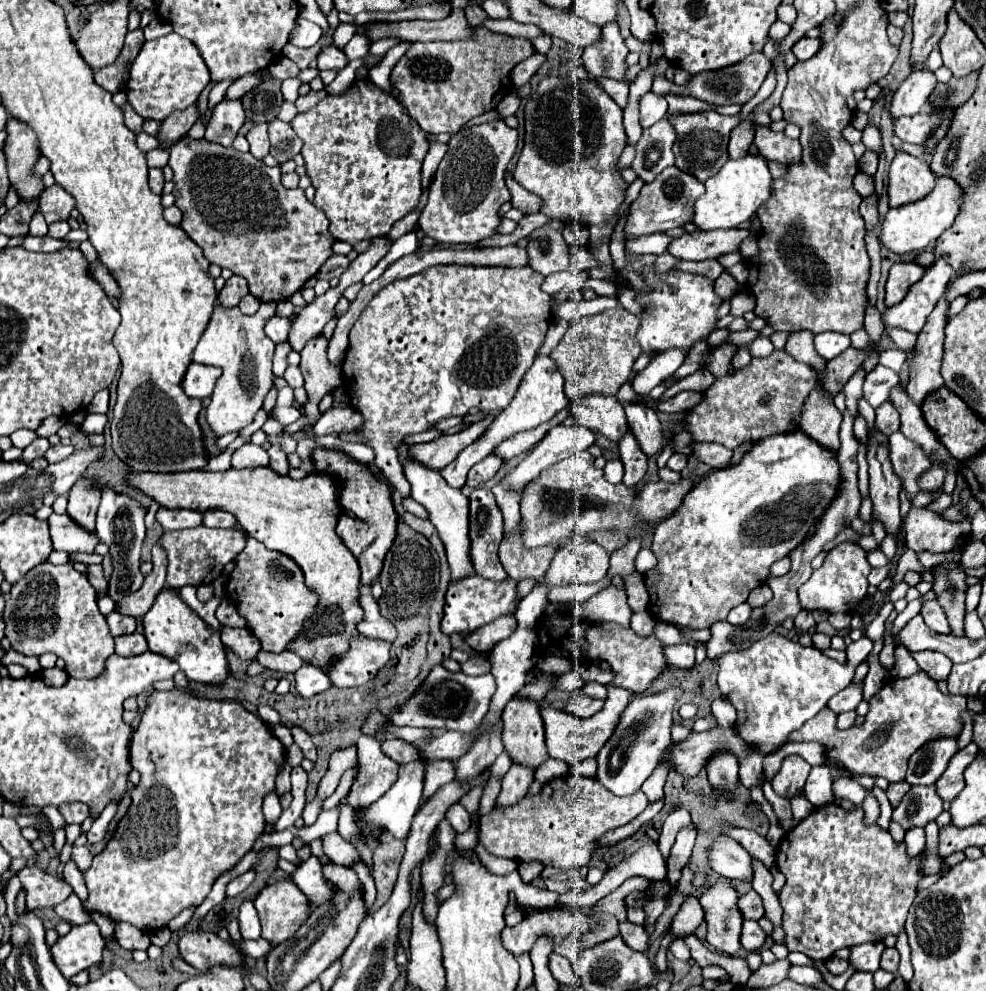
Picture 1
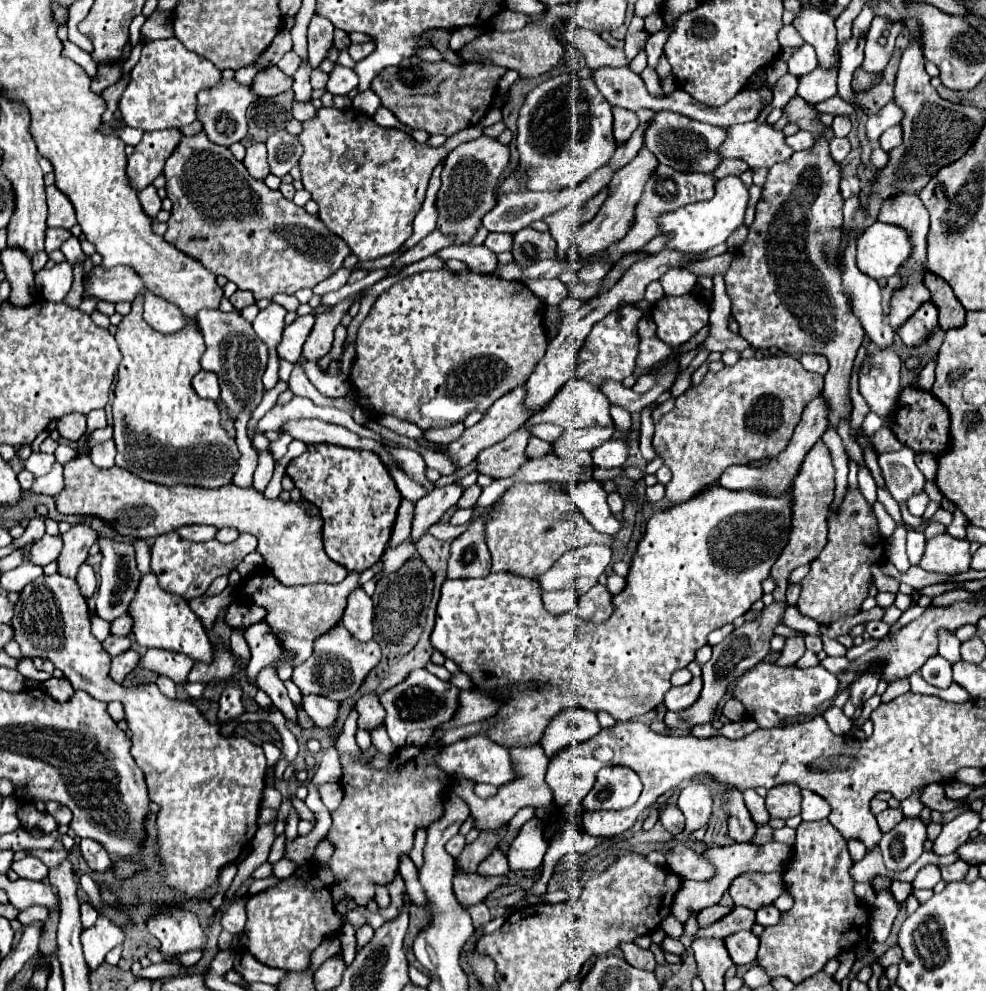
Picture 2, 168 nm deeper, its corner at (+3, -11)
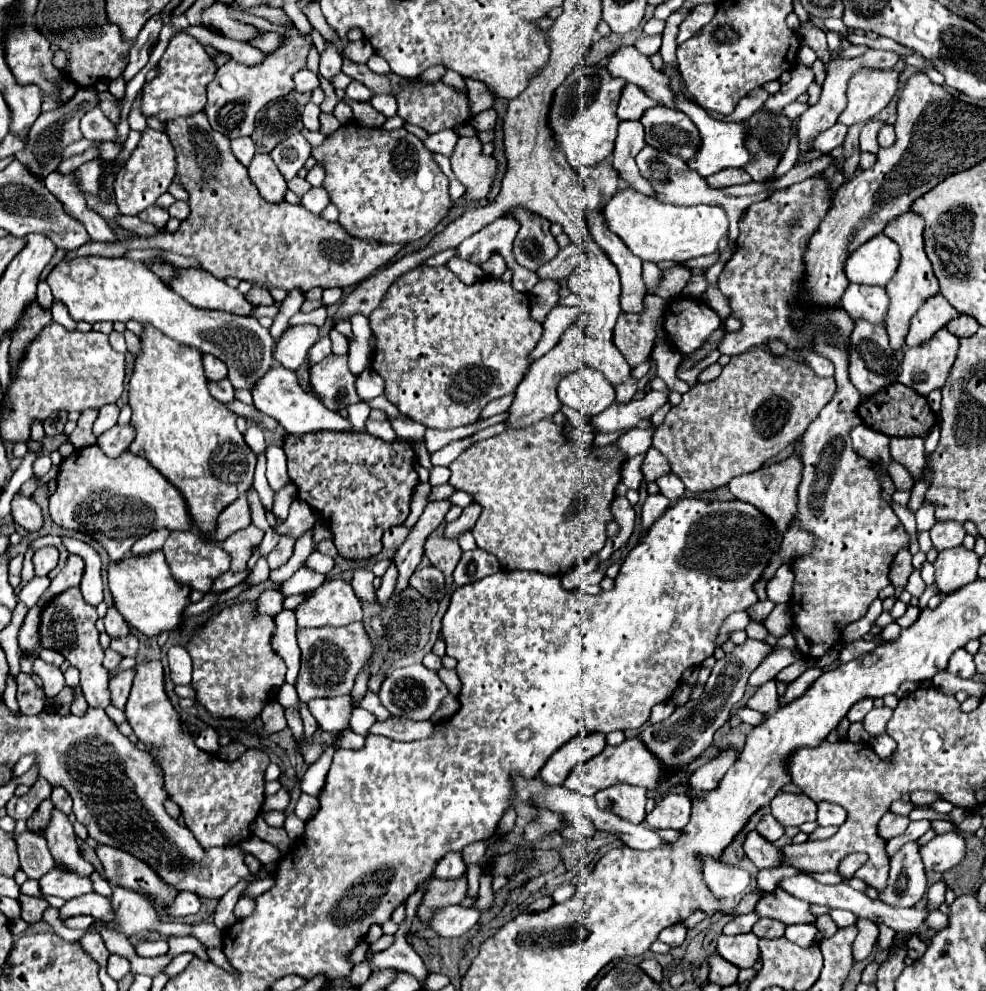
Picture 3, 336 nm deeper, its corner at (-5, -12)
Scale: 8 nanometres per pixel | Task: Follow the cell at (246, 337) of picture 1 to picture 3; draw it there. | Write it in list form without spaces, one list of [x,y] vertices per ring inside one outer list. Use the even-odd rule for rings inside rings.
[[[76,257],[72,261],[62,259],[48,273],[46,279],[48,279],[48,285],[52,287],[54,299],[60,299],[66,303],[72,319],[88,321],[88,323],[94,323],[94,321],[112,321],[112,323],[122,321],[122,323],[126,323],[128,319],[136,319],[138,323],[152,323],[156,329],[160,329],[170,339],[184,343],[184,345],[198,347],[200,351],[216,355],[220,361],[224,361],[228,367],[228,379],[234,385],[234,389],[252,391],[252,387],[272,367],[274,341],[272,341],[268,329],[264,329],[256,319],[244,319],[240,315],[226,313],[226,311],[208,311],[208,309],[192,307],[190,303],[180,299],[180,295],[170,291],[162,283],[162,279],[150,271],[150,267],[146,263],[130,261],[124,257],[112,257],[112,259],[110,257]]]

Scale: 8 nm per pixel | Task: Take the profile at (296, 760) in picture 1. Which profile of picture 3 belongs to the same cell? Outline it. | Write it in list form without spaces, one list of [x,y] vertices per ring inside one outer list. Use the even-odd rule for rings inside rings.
[[[282,786],[281,789],[274,795],[267,796],[262,806],[263,811],[279,810],[284,811],[290,803],[290,794],[286,787]]]

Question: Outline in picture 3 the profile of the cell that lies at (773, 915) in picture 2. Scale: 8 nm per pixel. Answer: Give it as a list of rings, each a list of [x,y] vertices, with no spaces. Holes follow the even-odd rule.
[[[796,923],[796,925],[786,925],[786,933],[784,933],[790,941],[796,941],[798,945],[808,945],[812,943],[814,935],[816,935],[816,925],[814,923]]]

